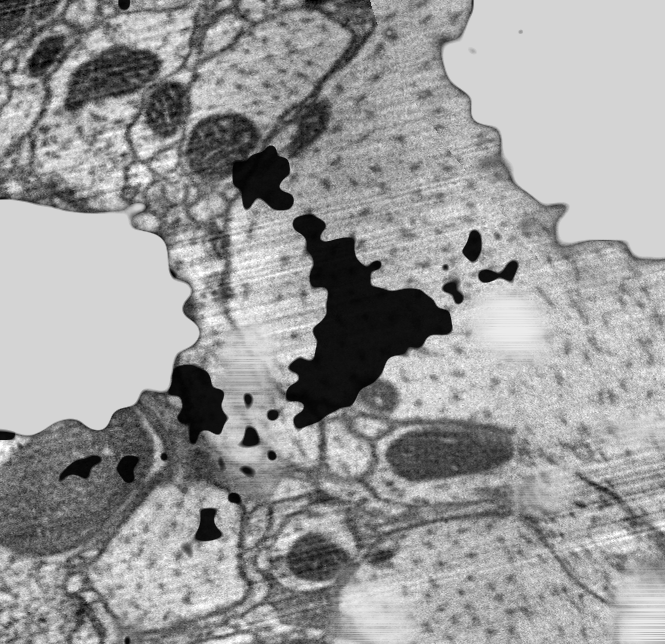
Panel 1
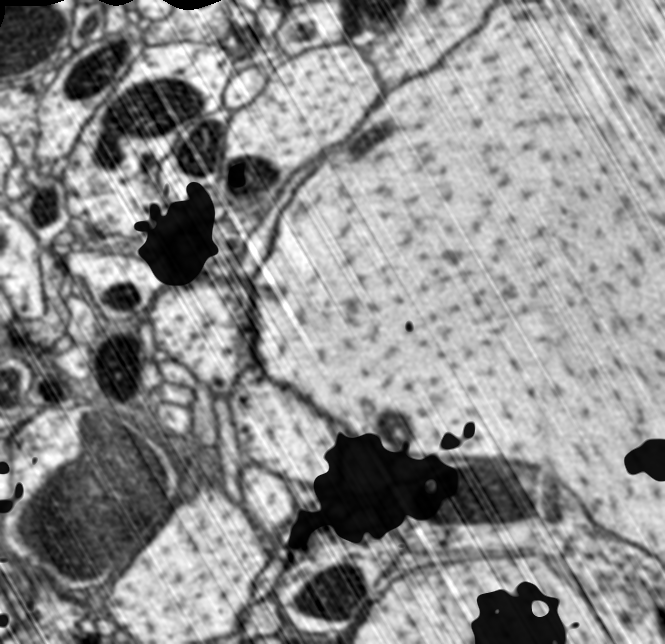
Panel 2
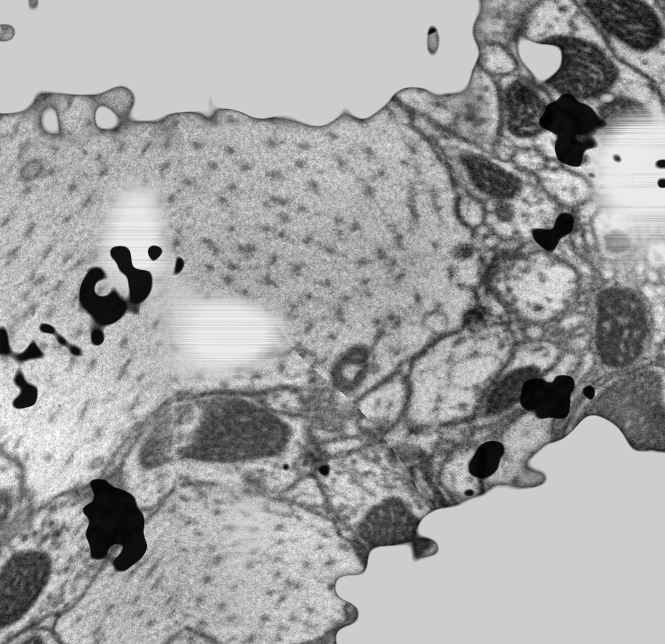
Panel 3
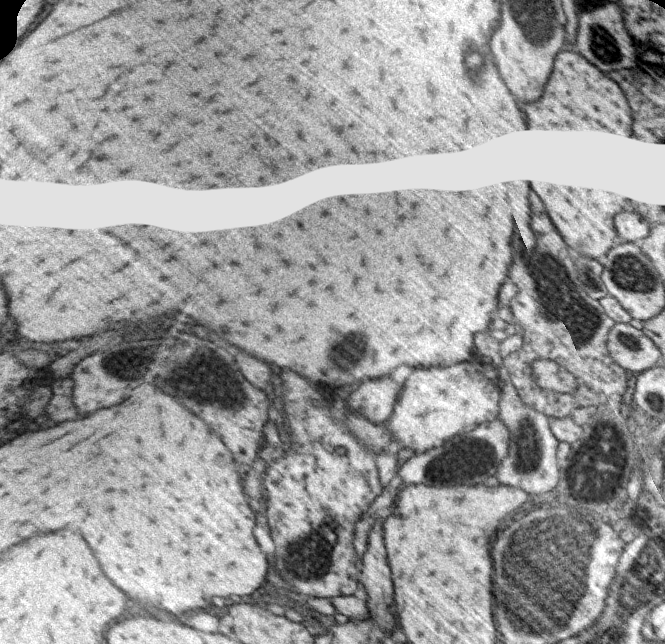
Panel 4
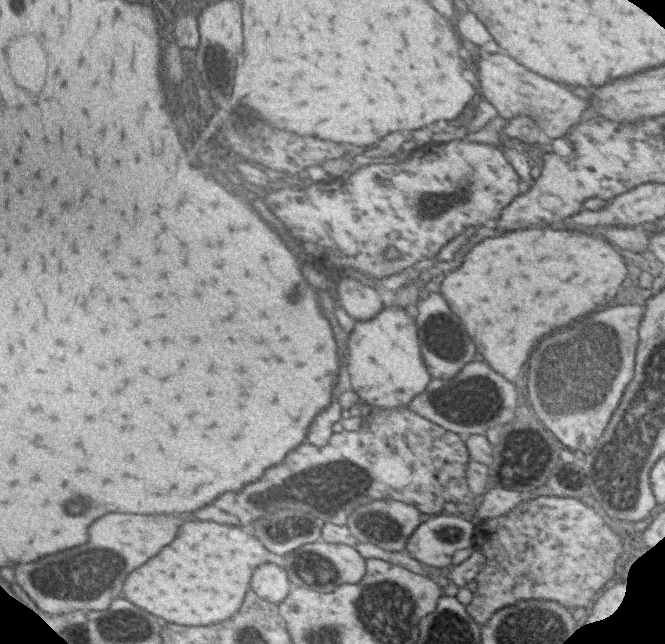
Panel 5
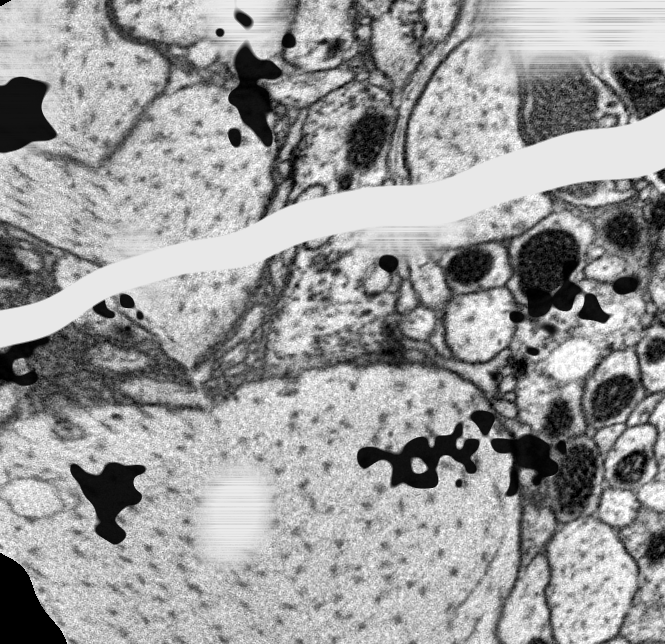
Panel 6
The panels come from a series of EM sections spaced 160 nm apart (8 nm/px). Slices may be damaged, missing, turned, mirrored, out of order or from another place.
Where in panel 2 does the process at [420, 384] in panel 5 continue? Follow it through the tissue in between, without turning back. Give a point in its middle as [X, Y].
[274, 429]

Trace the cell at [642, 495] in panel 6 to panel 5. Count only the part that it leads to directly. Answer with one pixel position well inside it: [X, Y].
[377, 622]

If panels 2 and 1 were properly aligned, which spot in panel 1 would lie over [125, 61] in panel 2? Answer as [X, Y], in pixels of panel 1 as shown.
[87, 25]

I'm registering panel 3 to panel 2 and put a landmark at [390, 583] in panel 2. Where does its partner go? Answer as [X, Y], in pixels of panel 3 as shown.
[325, 524]

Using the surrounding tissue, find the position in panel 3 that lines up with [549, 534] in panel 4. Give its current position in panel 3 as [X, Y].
[615, 404]

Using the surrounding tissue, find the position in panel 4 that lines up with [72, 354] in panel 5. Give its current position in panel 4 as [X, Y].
[317, 76]

